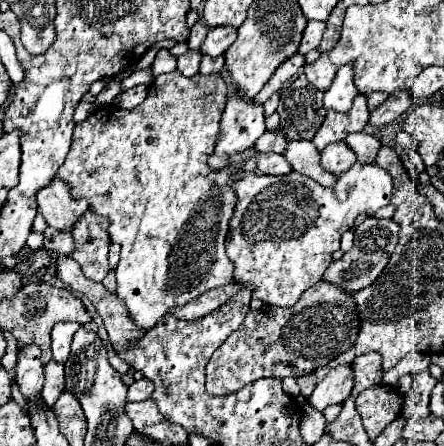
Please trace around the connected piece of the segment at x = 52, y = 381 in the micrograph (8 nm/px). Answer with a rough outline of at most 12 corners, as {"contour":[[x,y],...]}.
{"contour":[[45,365],[41,397],[53,407],[65,389],[63,365]]}

